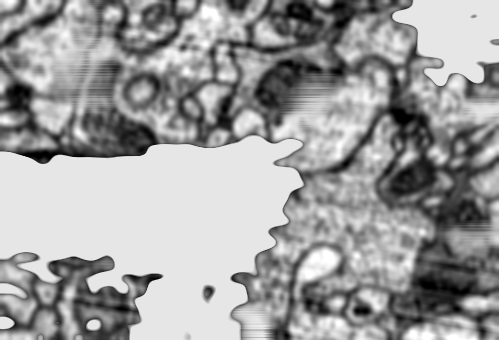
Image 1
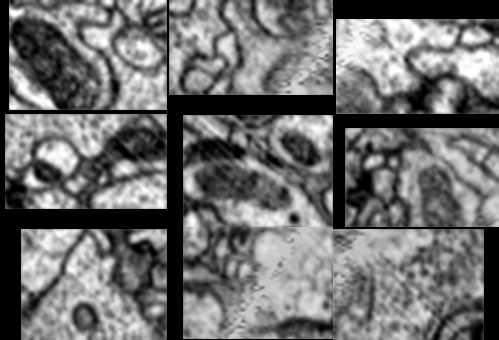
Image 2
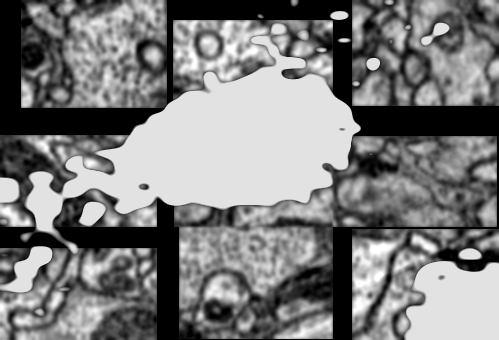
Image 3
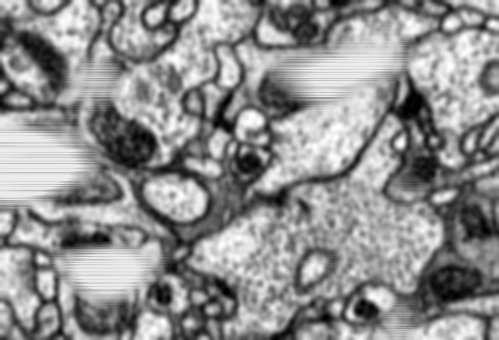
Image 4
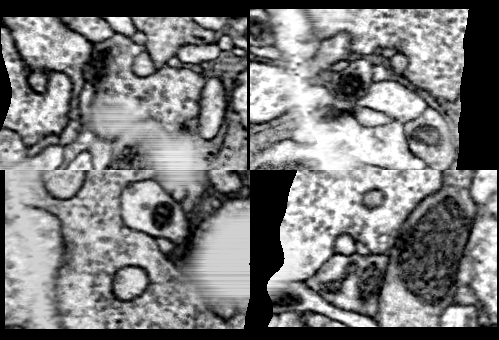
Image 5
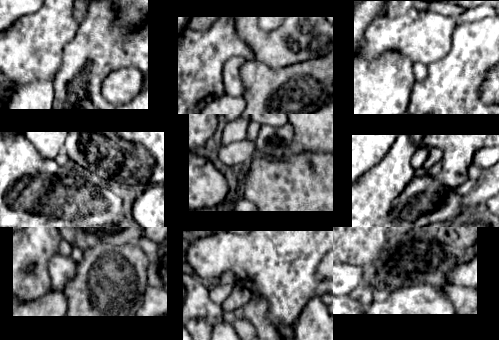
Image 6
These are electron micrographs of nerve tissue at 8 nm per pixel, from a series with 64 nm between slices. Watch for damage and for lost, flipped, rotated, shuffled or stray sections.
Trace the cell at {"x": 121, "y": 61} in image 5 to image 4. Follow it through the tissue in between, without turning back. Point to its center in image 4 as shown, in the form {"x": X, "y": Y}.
{"x": 135, "y": 112}

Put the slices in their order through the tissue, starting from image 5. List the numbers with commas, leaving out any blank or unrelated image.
5, 3, 2, 4, 1, 6

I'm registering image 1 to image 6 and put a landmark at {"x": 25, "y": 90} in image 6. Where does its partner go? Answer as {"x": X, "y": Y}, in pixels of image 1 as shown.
{"x": 44, "y": 95}

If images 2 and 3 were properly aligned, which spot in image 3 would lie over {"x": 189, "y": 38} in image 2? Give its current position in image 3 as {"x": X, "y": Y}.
{"x": 16, "y": 297}

